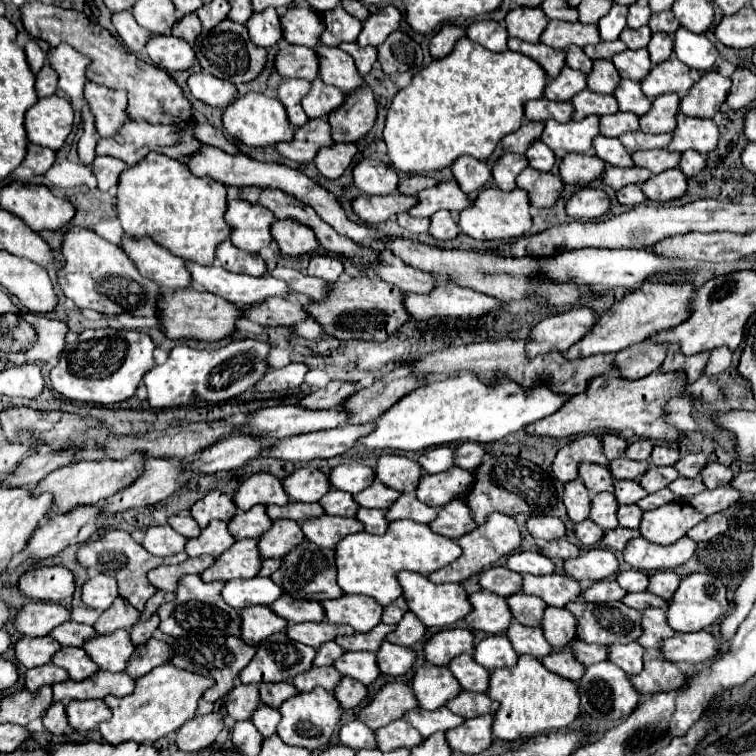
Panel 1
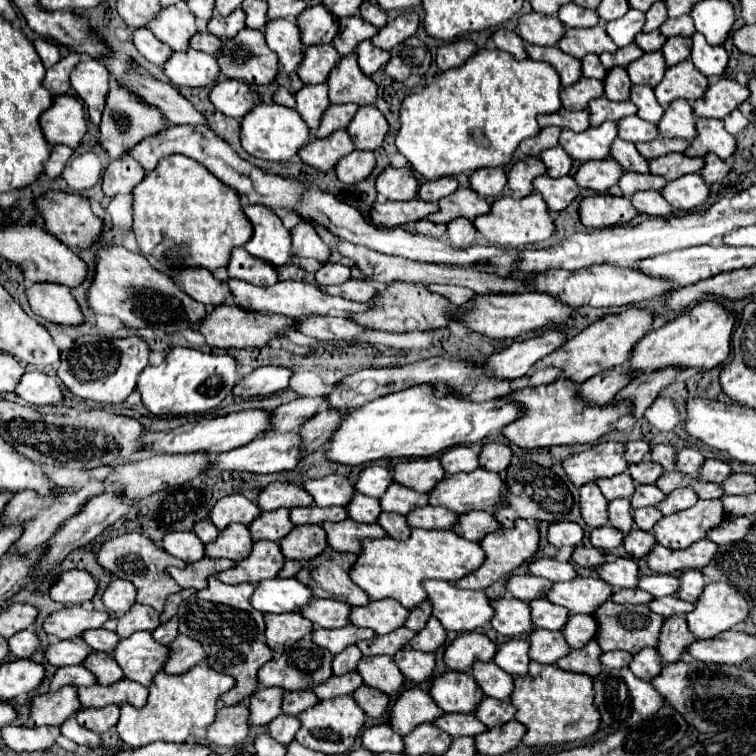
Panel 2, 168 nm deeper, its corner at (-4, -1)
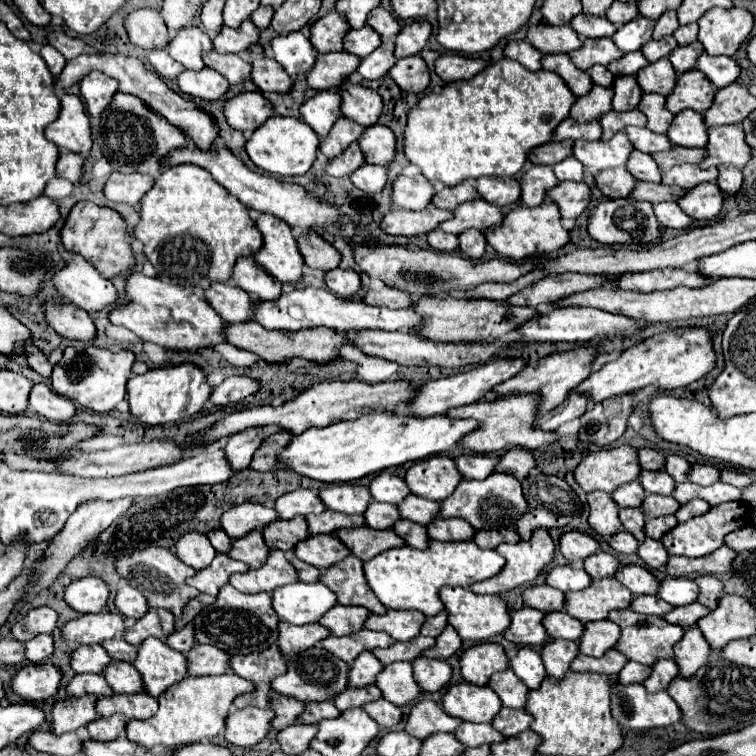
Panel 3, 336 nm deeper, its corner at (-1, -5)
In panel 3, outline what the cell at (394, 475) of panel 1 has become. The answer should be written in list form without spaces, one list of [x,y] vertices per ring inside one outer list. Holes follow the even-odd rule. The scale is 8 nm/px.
[[[432,456],[428,460],[420,460],[412,464],[404,480],[412,494],[440,502],[454,492],[462,476],[456,470],[452,458]]]

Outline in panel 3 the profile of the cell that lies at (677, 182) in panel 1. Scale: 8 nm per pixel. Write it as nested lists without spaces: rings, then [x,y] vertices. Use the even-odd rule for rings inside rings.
[[[714,182],[698,184],[696,188],[686,190],[684,196],[680,196],[678,204],[690,218],[712,220],[722,208],[722,192]]]

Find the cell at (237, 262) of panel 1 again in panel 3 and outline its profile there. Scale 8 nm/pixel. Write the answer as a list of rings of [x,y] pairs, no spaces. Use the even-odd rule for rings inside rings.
[[[242,256],[236,260],[232,280],[238,288],[258,300],[276,300],[282,288],[282,284],[272,280],[272,276],[268,276],[268,272],[264,272],[264,268],[260,268],[252,256]]]

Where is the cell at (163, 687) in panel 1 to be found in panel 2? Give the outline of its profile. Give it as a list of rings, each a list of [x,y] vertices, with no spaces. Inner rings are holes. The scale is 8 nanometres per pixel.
[[[199,664],[199,668],[191,668],[191,672],[173,676],[159,672],[155,676],[155,684],[149,688],[149,702],[147,708],[127,708],[127,704],[121,708],[121,718],[117,724],[119,738],[133,746],[145,746],[157,740],[163,742],[185,742],[193,728],[207,728],[217,714],[217,702],[221,700],[221,694],[231,690],[235,686],[235,678],[215,672],[207,664]]]

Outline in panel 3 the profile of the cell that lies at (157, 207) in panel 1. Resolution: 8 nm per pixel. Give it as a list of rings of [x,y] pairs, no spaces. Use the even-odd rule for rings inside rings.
[[[194,164],[170,166],[160,174],[140,200],[140,222],[134,236],[144,244],[144,254],[160,280],[198,288],[206,288],[214,280],[226,282],[236,258],[250,256],[262,246],[248,208],[228,194],[208,170]]]

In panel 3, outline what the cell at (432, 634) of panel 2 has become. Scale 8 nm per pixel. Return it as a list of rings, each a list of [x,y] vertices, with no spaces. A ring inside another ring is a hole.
[[[446,626],[442,630],[442,634],[436,638],[436,644],[428,650],[422,652],[422,656],[426,658],[438,658],[438,660],[444,660],[448,656],[452,656],[462,644],[462,638],[456,634],[456,630],[452,626]]]

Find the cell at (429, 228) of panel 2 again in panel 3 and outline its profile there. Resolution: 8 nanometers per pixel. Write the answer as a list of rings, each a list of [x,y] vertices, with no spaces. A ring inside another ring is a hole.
[[[432,230],[426,234],[428,244],[438,252],[456,252],[458,250],[458,238],[454,234],[446,234],[442,230]]]

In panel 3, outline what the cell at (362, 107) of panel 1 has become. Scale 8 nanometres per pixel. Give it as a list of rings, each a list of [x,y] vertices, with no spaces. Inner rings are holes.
[[[372,124],[372,128],[366,128],[358,144],[366,156],[366,162],[370,164],[388,164],[394,160],[396,136],[384,124]]]

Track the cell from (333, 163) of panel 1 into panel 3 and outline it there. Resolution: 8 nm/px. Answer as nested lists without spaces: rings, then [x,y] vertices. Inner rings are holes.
[[[364,164],[364,168],[358,168],[350,176],[352,184],[368,194],[380,192],[386,186],[386,168],[384,166],[374,166],[374,164]]]

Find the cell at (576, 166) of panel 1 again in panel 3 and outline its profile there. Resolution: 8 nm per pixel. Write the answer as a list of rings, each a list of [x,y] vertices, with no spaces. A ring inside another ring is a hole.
[[[608,168],[608,172],[598,172],[594,182],[606,198],[624,198],[630,194],[636,180],[624,168]]]

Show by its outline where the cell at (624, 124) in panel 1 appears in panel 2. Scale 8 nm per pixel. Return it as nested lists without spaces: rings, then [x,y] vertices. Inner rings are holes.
[[[627,116],[619,120],[619,138],[627,142],[651,142],[659,136],[657,124],[647,124],[639,116]]]

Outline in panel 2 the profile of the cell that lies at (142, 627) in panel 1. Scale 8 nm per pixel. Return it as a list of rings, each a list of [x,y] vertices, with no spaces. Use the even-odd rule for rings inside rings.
[[[171,618],[167,624],[161,624],[155,632],[153,632],[155,640],[161,640],[161,644],[169,646],[177,636],[179,636],[179,618]]]

